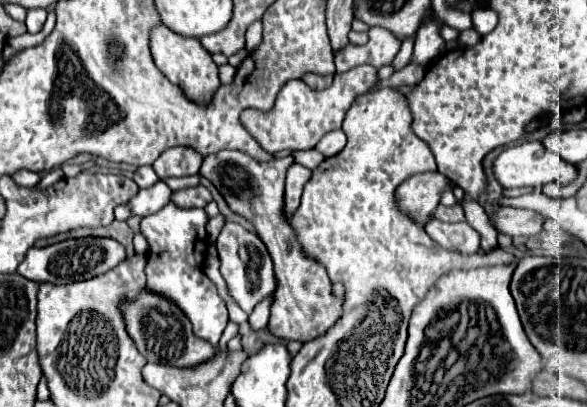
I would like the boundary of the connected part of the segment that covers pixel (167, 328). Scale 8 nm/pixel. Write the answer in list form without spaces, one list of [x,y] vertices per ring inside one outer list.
[[[146,289],[136,301],[124,303],[122,313],[124,313],[126,329],[128,329],[130,337],[134,339],[138,351],[148,361],[170,363],[176,367],[190,367],[190,365],[196,365],[200,361],[214,357],[214,353],[216,353],[216,349],[208,341],[202,341],[192,333],[190,321],[178,307],[174,307],[170,301],[166,301],[158,295],[148,293]]]

